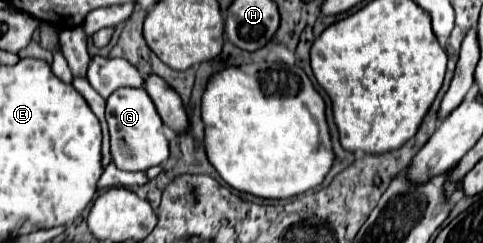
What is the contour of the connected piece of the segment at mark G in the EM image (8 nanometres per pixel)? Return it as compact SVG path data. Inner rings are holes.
M118 88L106 102L106 122L110 128L110 154L118 170L146 172L170 156L168 138L160 130L162 120L144 88Z

